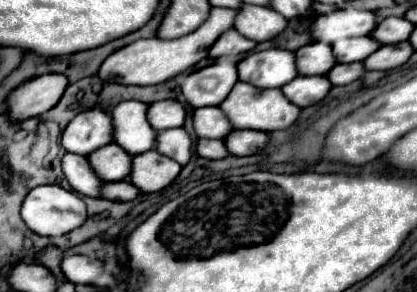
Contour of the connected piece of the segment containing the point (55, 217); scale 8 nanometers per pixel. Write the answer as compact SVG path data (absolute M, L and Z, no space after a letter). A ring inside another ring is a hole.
M41 185L41 187L35 187L25 197L21 207L21 217L33 233L43 237L55 237L55 235L59 237L59 235L71 233L73 229L81 227L87 221L87 207L85 207L85 201L73 191L67 191L59 185Z

